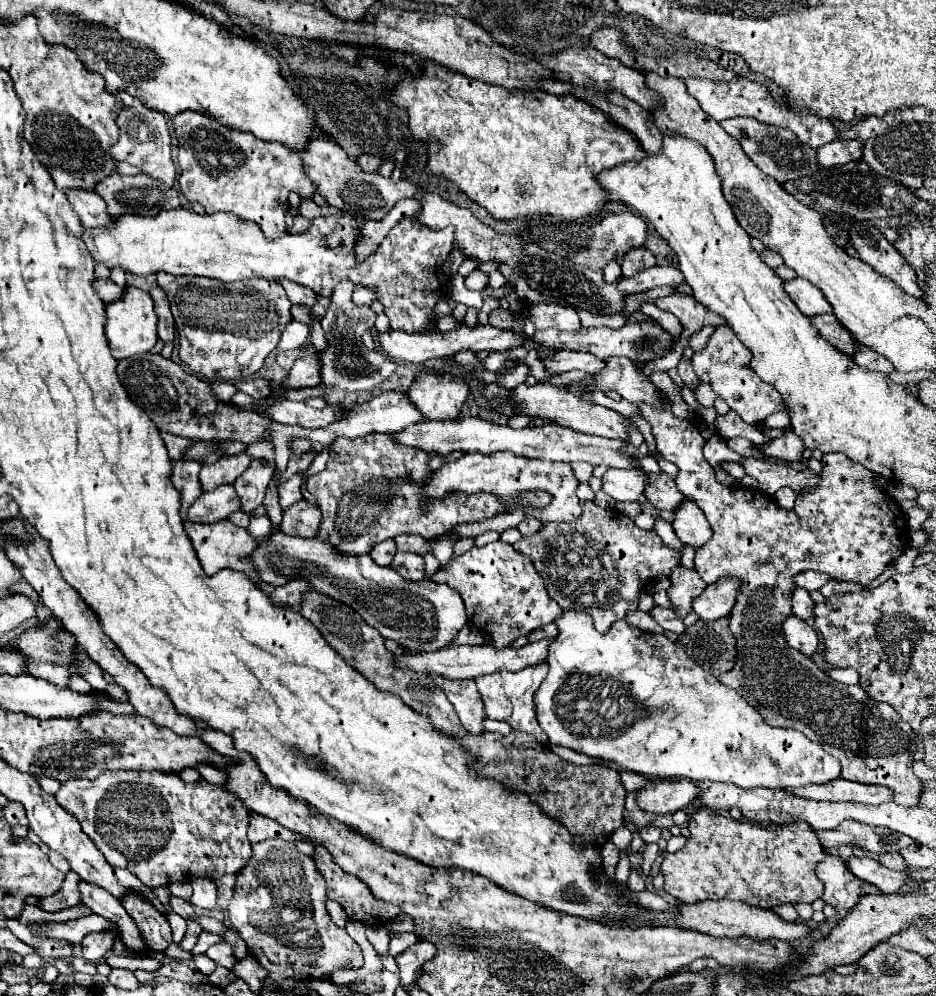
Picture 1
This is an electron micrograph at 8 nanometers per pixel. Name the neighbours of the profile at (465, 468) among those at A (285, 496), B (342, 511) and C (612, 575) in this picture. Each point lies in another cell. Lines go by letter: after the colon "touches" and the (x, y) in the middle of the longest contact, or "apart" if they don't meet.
A: apart
B: touches (473, 493)
C: touches (567, 521)

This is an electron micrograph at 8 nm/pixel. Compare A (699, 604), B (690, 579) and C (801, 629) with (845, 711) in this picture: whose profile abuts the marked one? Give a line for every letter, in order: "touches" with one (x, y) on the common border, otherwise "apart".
A: touches (737, 588)
B: touches (700, 576)
C: touches (787, 642)

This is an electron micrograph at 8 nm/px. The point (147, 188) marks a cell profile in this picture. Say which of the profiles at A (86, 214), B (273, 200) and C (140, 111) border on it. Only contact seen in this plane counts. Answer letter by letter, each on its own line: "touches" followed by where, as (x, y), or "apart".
A: touches (104, 202)
B: touches (179, 190)
C: touches (157, 180)

